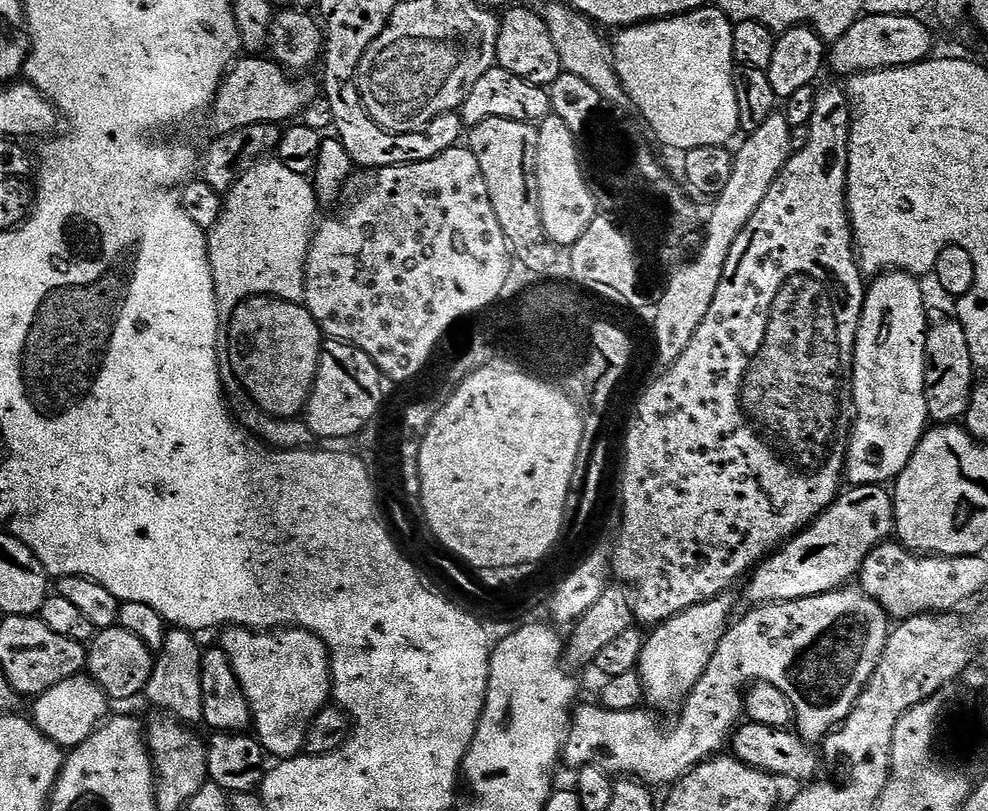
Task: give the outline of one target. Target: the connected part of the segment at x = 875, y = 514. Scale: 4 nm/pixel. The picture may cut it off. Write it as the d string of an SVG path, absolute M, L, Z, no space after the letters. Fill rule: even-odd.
M855 485L845 489L818 519L753 569L752 582L744 592L747 605L796 601L845 587L859 573L869 553L893 533L895 503L893 495L886 491L883 485Z

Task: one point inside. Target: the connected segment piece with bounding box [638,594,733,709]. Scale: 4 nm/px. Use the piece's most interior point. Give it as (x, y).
(674, 656)

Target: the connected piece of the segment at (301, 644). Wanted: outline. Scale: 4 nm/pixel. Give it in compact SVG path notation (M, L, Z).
M228 626L223 629L224 632L220 636L220 644L224 647L223 655L226 657L229 666L234 670L234 674L238 678L238 682L242 686L242 690L248 699L248 705L252 711L252 723L254 732L260 735L258 744L264 749L265 753L272 758L296 758L301 755L304 747L304 739L308 733L308 727L312 724L312 719L318 715L322 709L329 703L332 696L332 676L331 662L326 645L314 633L308 632L306 629L296 627L281 627L279 630L253 630L252 628L242 628L239 626Z

